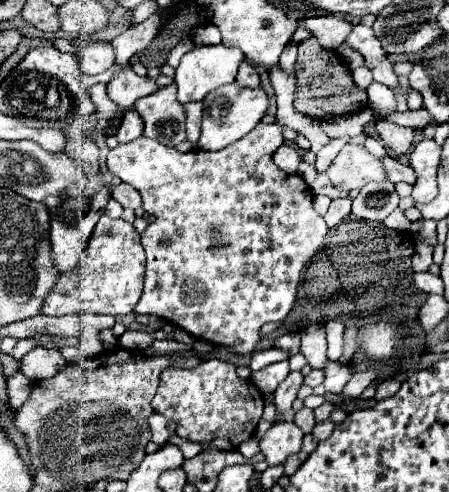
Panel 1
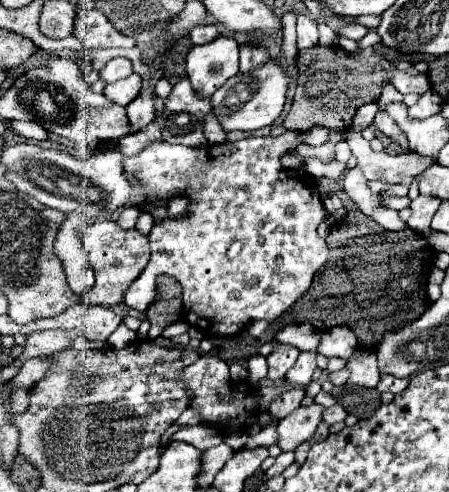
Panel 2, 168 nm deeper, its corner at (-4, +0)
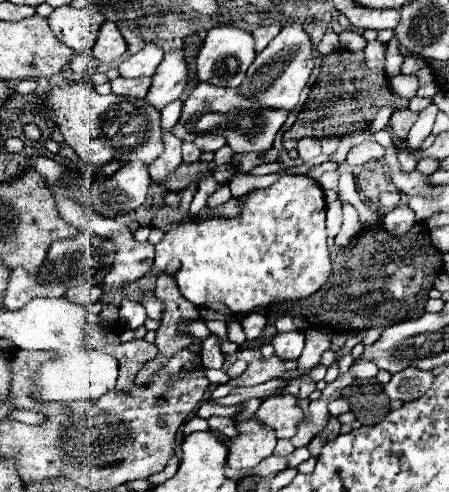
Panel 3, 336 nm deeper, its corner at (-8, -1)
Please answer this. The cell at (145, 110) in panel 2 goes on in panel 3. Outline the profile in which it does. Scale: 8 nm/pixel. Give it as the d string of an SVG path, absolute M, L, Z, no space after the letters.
M182 50L168 52L160 68L152 76L152 86L146 100L156 110L162 110L166 104L180 98L180 94L186 88L186 80L188 80L188 68L184 60L184 52Z

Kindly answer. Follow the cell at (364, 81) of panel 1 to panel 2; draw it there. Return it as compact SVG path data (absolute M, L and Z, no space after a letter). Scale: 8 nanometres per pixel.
M384 83L384 85L382 85L382 95L380 95L378 105L382 107L382 103L390 103L390 101L402 101L402 93L400 93L398 89L394 89L394 85Z

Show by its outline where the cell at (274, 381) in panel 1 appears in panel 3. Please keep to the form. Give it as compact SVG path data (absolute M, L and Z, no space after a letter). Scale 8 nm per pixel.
M290 330L290 332L278 332L272 338L274 354L284 358L284 360L298 360L304 348L304 332L300 330Z

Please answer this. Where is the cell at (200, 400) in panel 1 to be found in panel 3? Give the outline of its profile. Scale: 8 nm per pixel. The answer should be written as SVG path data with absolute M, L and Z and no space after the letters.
M210 334L204 342L202 342L202 352L200 352L202 364L206 368L222 368L224 366L224 354L220 350L220 342L218 336Z

